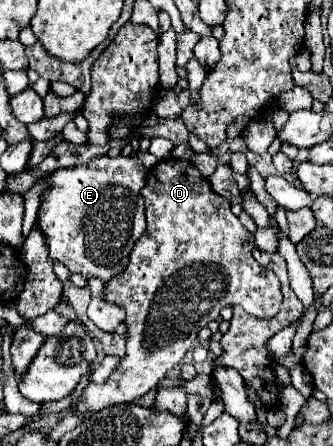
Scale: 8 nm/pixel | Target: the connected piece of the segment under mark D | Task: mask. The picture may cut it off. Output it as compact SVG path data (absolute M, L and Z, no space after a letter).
M178 158L160 160L150 168L142 196L146 202L146 234L130 252L130 266L124 270L124 274L108 282L104 290L104 298L108 302L120 304L126 310L126 356L104 384L90 382L84 388L82 398L76 402L78 412L92 412L112 404L138 402L146 392L154 390L156 384L166 378L166 374L176 364L182 362L198 332L210 320L216 320L224 306L238 304L256 318L272 318L282 302L278 278L268 268L262 268L252 256L252 250L256 248L254 234L248 232L238 216L232 214L230 200L216 194L210 180L204 178L192 162Z

